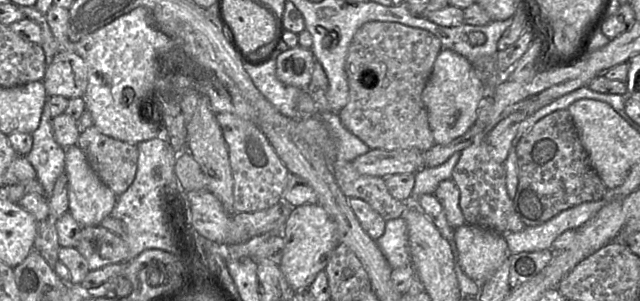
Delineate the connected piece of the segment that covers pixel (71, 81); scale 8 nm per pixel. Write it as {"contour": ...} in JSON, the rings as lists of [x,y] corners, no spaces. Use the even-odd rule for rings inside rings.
{"contour":[[[60,51],[46,67],[42,79],[47,98],[82,97],[88,85],[88,71],[84,60],[75,53]]]}

